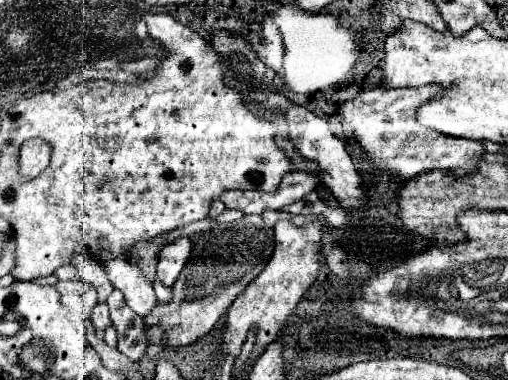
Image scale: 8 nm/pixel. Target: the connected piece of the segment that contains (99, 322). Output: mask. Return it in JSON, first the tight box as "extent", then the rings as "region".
{"extent":[91,305,111,330],"region":[[[96,305],[91,312],[91,320],[95,330],[106,330],[108,326],[111,326],[111,319],[107,305]]]}

